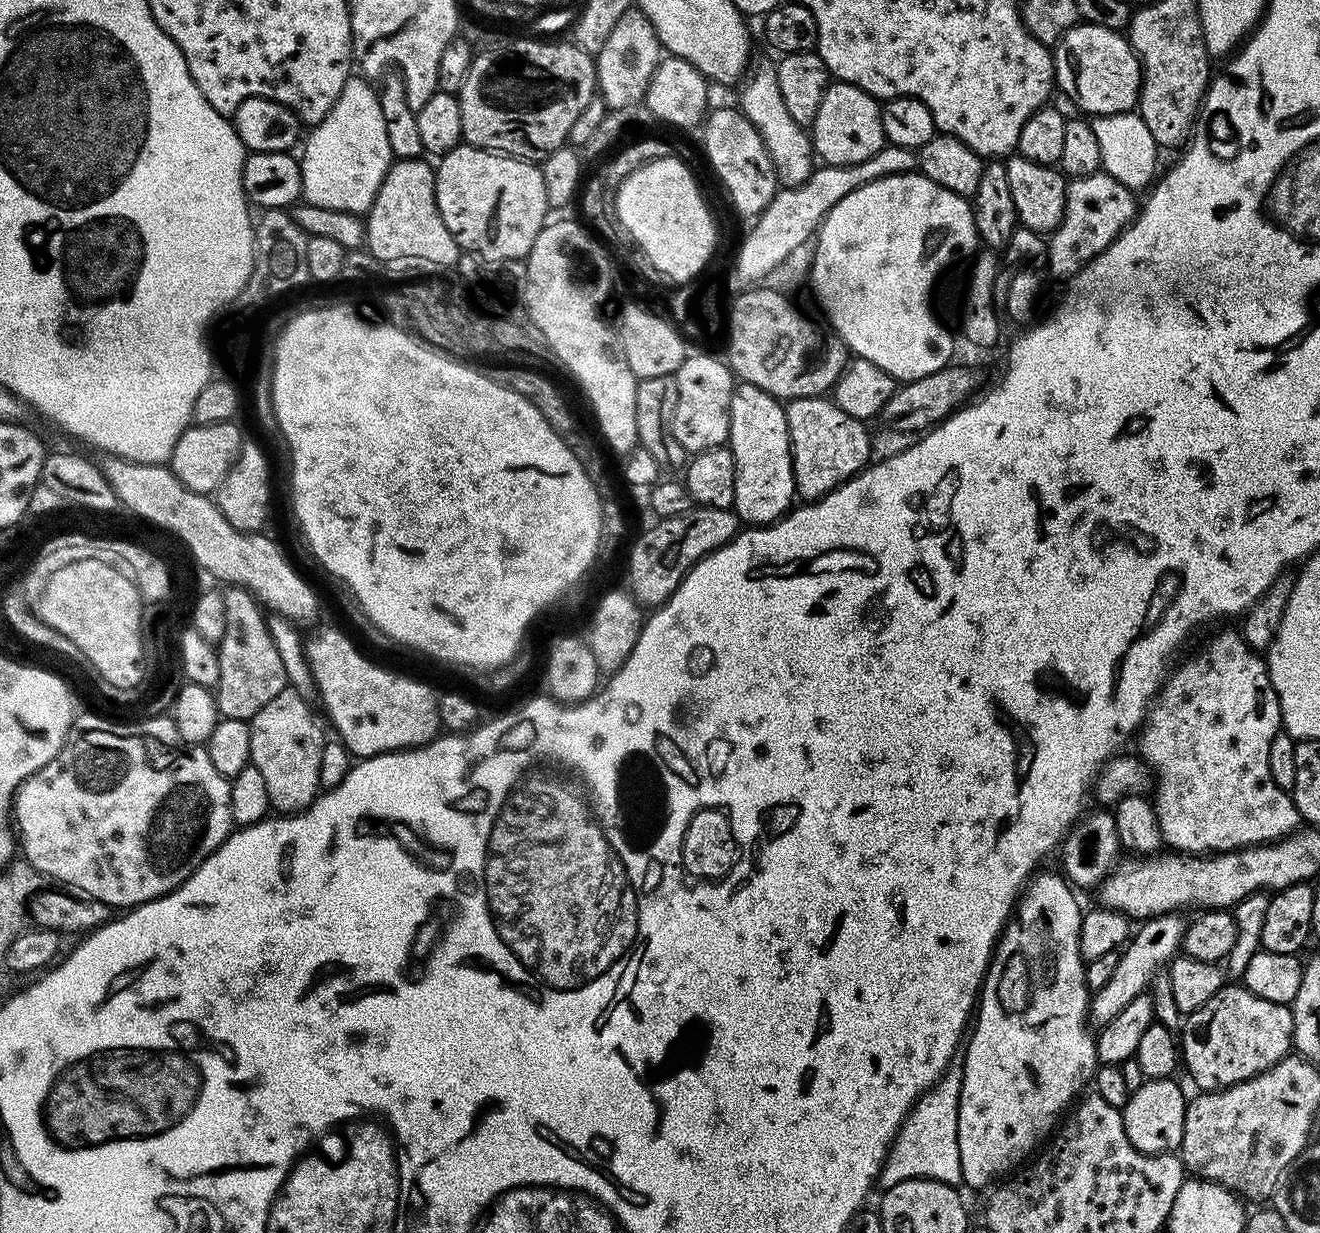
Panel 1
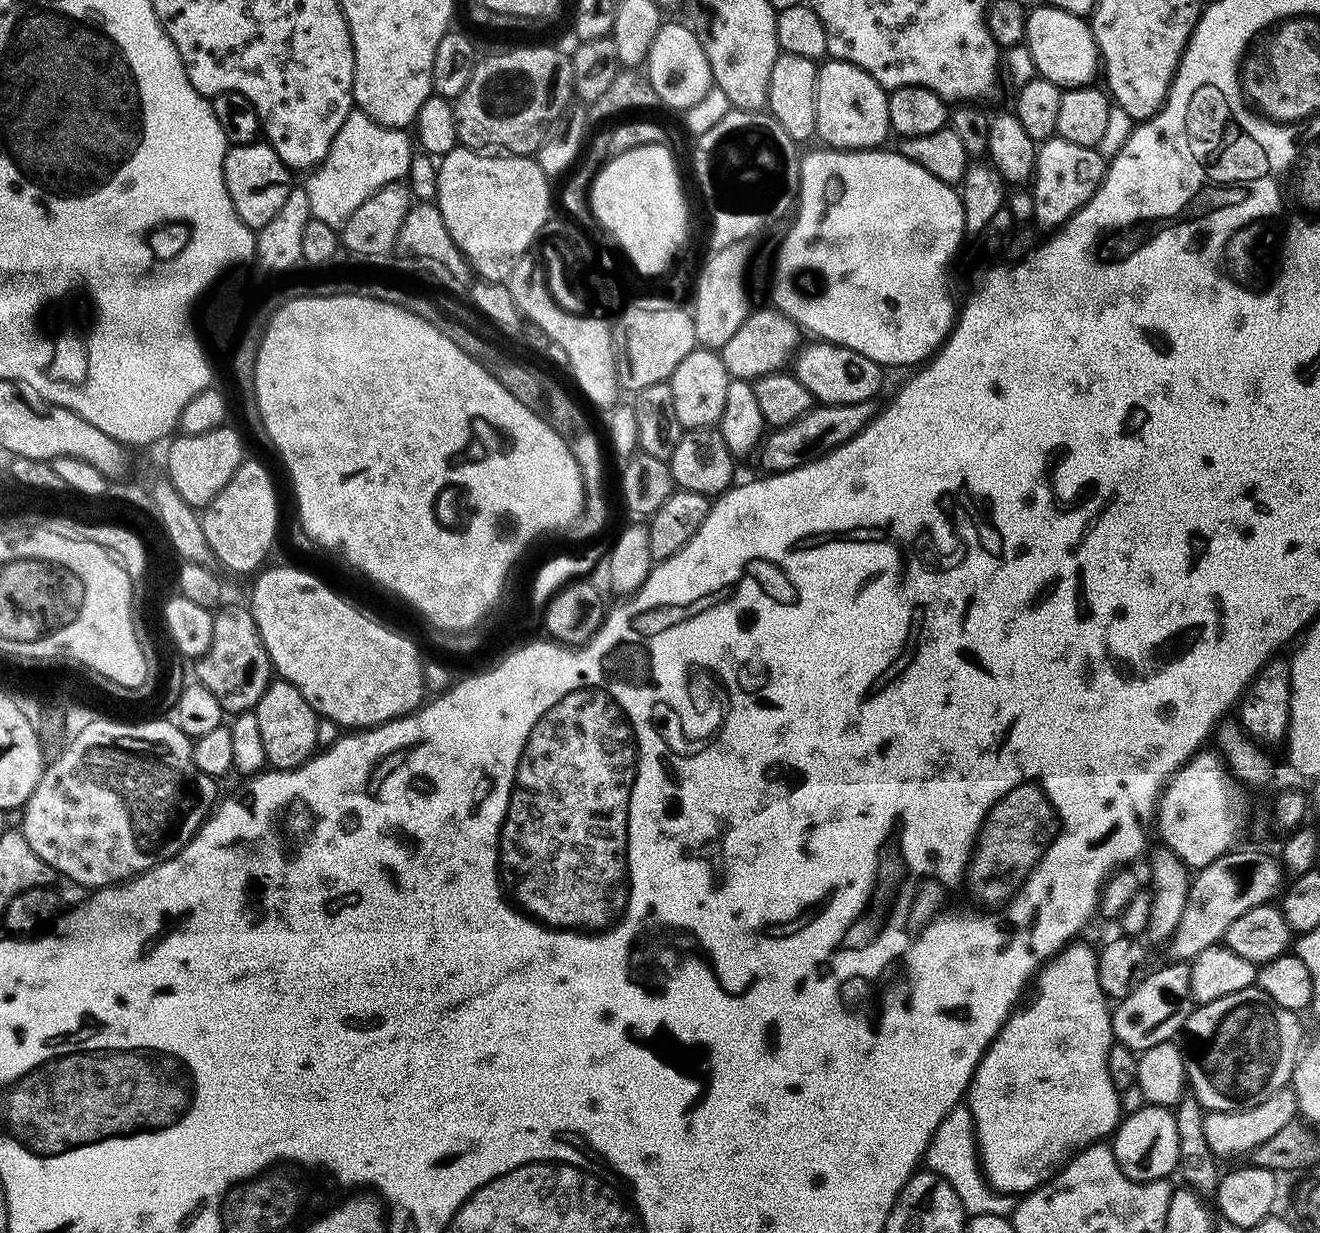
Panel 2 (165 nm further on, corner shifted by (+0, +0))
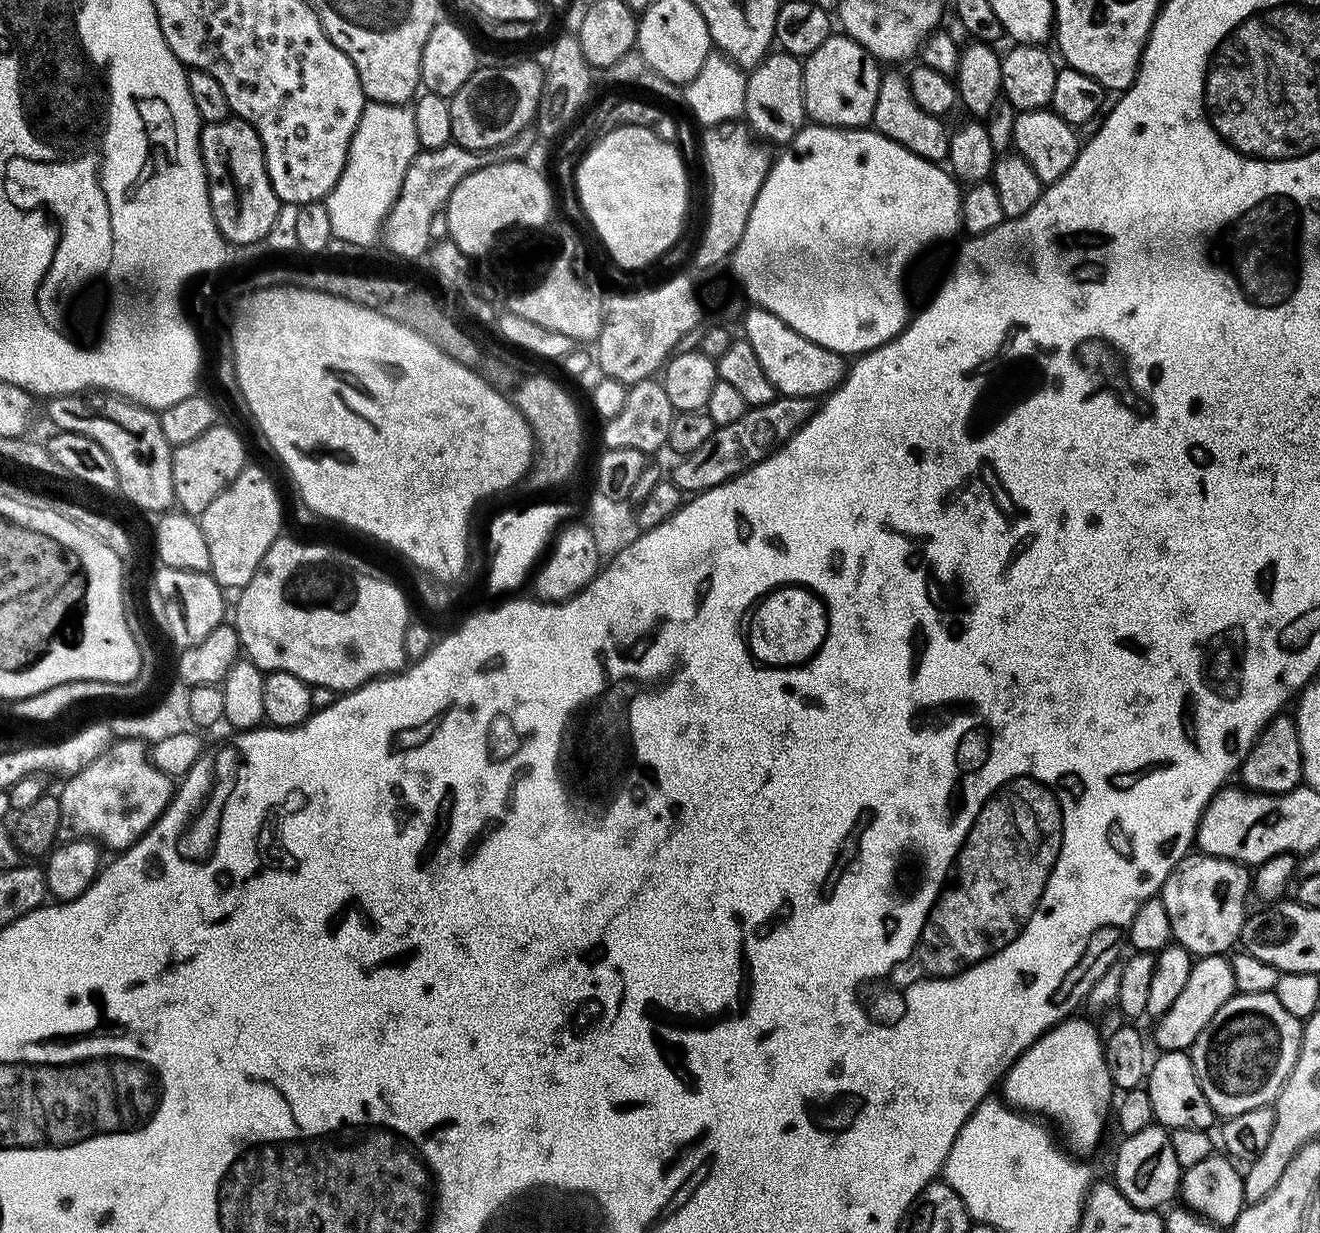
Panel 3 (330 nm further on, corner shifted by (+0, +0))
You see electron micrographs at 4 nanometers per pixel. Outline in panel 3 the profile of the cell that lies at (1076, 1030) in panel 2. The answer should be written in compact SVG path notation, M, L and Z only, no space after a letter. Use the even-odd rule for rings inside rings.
M1065 1018L1060 1023L1055 1024L1050 1031L1042 1033L1011 1064L1002 1077L1003 1099L1011 1107L1025 1114L1035 1114L1037 1117L1047 1118L1049 1121L1057 1120L1061 1130L1064 1131L1065 1138L1068 1139L1069 1145L1067 1144L1067 1147L1069 1149L1094 1147L1104 1132L1104 1123L1107 1120L1109 1123L1110 1109L1114 1104L1114 1096L1112 1100L1114 1085L1110 1078L1110 1070L1106 1066L1104 1040L1096 1033L1094 1025L1076 1019Z

